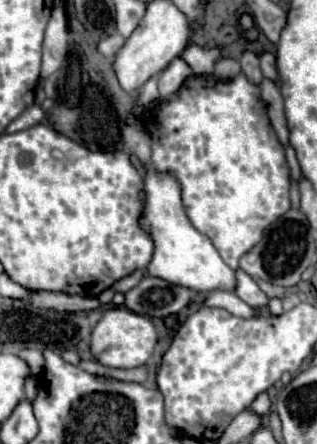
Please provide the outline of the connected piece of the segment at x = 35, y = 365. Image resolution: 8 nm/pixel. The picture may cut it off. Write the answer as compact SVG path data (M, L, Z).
M24 349L24 351L20 351L18 355L28 363L28 367L30 367L30 371L32 371L34 377L38 377L38 375L42 373L42 369L44 369L44 355L42 355L42 351Z

